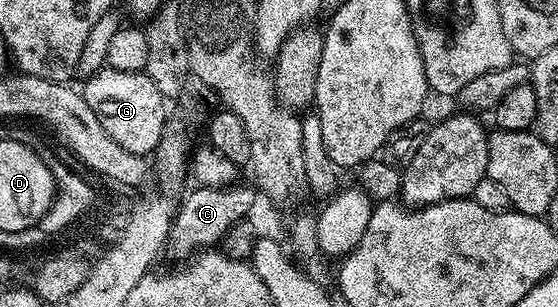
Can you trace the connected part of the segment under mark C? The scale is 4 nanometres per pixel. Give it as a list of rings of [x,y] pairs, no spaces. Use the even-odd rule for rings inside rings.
[[[235,184],[225,186],[223,190],[207,186],[194,188],[194,191],[177,207],[168,235],[168,250],[171,250],[176,257],[182,258],[178,260],[186,260],[221,243],[228,228],[232,228],[249,215],[246,213],[249,212],[250,205],[254,202],[254,194],[256,195],[255,187],[250,186]]]

